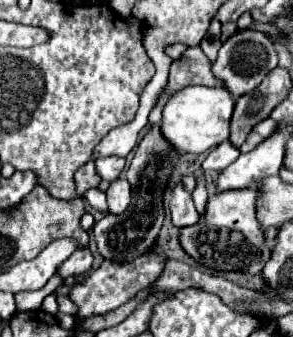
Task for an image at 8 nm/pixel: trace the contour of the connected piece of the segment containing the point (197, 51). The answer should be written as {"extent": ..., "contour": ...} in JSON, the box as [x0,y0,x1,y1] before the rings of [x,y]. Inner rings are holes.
{"extent":[149,48,225,126],"contour":[[[187,48],[185,56],[181,58],[183,66],[179,66],[179,62],[175,62],[171,66],[169,72],[169,84],[167,84],[167,92],[159,98],[159,104],[151,110],[151,118],[149,118],[149,126],[157,124],[161,120],[161,108],[165,104],[165,100],[185,88],[185,86],[193,86],[193,84],[201,84],[201,86],[225,86],[223,80],[215,78],[211,72],[211,60],[203,54],[201,48]]]}

